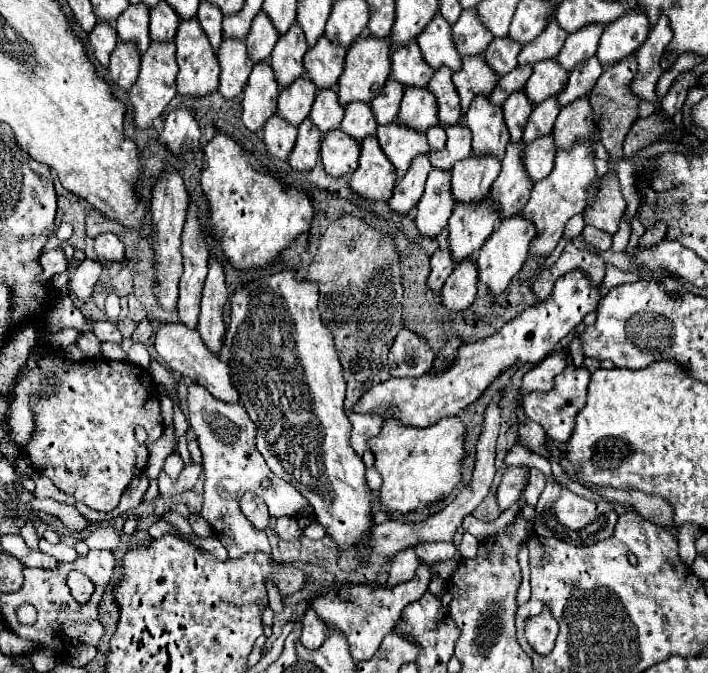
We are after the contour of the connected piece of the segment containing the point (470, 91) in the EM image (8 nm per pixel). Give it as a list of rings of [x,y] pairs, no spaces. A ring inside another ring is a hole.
[[[478,54],[478,56],[462,58],[462,68],[454,72],[452,80],[462,100],[460,102],[462,112],[466,112],[474,96],[478,94],[486,96],[488,92],[494,90],[494,84],[498,82],[498,74],[494,74],[494,70],[486,64],[484,54]]]

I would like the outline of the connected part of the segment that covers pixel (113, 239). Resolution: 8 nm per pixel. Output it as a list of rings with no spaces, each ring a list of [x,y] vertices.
[[[100,234],[96,240],[94,240],[94,250],[96,250],[96,256],[98,260],[108,260],[108,262],[114,262],[114,260],[122,260],[124,258],[124,244],[118,240],[116,234]]]

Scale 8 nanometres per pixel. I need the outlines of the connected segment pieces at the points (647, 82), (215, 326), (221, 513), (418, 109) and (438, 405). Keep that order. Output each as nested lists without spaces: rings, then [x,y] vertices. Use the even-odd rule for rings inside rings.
[[[660,14],[658,22],[654,24],[654,28],[650,30],[646,42],[642,44],[642,48],[636,52],[638,56],[638,74],[634,78],[634,94],[642,100],[656,100],[656,84],[658,78],[662,76],[662,68],[660,68],[660,58],[666,52],[666,46],[672,40],[672,28],[666,16]]]
[[[210,256],[208,268],[210,270],[208,270],[208,276],[204,282],[204,292],[202,292],[198,332],[204,340],[204,344],[208,346],[208,350],[214,354],[220,354],[222,336],[224,336],[222,310],[228,300],[228,290],[224,284],[224,266],[216,256]]]
[[[190,384],[188,386],[188,422],[196,432],[200,442],[202,458],[204,458],[204,506],[202,518],[210,522],[214,536],[228,550],[228,558],[238,558],[244,554],[266,552],[270,554],[270,544],[266,532],[258,532],[240,512],[238,500],[244,492],[254,492],[264,498],[268,504],[270,516],[296,516],[304,506],[308,506],[306,498],[270,472],[262,454],[256,450],[256,426],[246,416],[246,410],[240,404],[226,404],[214,398],[204,386]],[[262,480],[274,480],[270,488],[262,488]]]
[[[406,88],[396,120],[418,132],[426,132],[430,126],[438,124],[438,104],[434,104],[434,94],[428,92],[428,88]]]
[[[582,270],[568,272],[556,280],[552,294],[544,302],[526,308],[520,316],[504,324],[500,332],[472,344],[462,344],[458,348],[458,358],[444,372],[428,372],[418,378],[388,378],[364,392],[354,406],[354,412],[390,412],[396,420],[416,428],[426,428],[446,416],[456,416],[460,410],[468,408],[500,372],[524,362],[542,362],[554,346],[584,320],[586,314],[598,308],[598,302],[600,288],[592,284]]]

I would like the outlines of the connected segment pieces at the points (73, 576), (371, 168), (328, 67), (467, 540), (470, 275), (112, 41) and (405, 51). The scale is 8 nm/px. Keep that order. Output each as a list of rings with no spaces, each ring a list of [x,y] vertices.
[[[78,571],[69,573],[67,584],[74,599],[81,604],[87,602],[94,592],[94,585],[91,580],[85,574]]]
[[[368,136],[366,140],[362,140],[360,166],[350,178],[352,190],[374,200],[390,200],[394,184],[394,166],[390,166],[390,162],[386,160],[386,154],[382,152],[378,138]]]
[[[320,36],[318,44],[314,44],[314,48],[310,48],[304,56],[306,74],[320,90],[334,88],[344,70],[344,56],[346,56],[344,46],[328,40],[326,36]]]
[[[465,532],[460,544],[460,552],[464,558],[474,558],[478,552],[478,540],[472,534]]]
[[[474,256],[456,264],[454,272],[446,278],[442,286],[442,302],[450,312],[460,312],[470,308],[476,298],[478,286],[478,272],[474,268]]]
[[[100,20],[90,32],[90,44],[94,48],[94,58],[102,66],[108,66],[108,56],[116,48],[116,42],[118,42],[118,34],[112,24],[106,24],[106,20],[104,22]]]
[[[416,40],[406,44],[406,48],[398,48],[398,52],[392,52],[390,78],[400,82],[402,86],[426,86],[432,74],[434,70],[426,64],[426,60],[422,60],[422,52]]]

